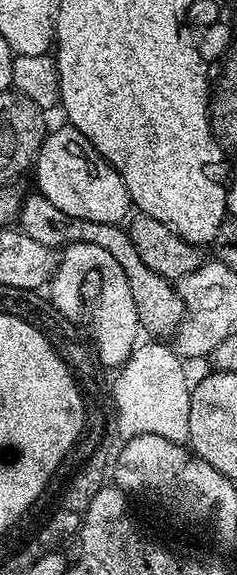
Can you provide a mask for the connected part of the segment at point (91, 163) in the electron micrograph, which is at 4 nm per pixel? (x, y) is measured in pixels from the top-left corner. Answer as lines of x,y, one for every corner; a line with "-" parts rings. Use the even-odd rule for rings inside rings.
69,126
61,127
55,132
53,129
42,141
42,148
38,151
32,165
34,180
38,183
37,195
48,198
48,202
52,202
52,206
64,210
64,214
68,214
72,218
84,218
88,222
121,225
127,219
126,211
131,211
132,208
130,195
124,186
124,178
120,178
118,171
104,157
98,155
98,151
90,145
88,138
84,138
84,134
80,134
80,130

